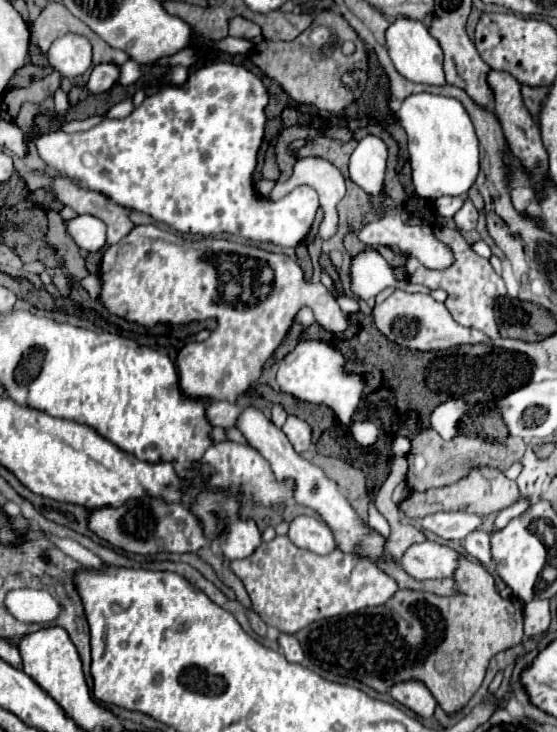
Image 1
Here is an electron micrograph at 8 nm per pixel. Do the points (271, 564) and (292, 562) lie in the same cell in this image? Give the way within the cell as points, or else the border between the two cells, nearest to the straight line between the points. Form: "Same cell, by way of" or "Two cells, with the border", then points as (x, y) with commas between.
Same cell, by way of (282, 569)

